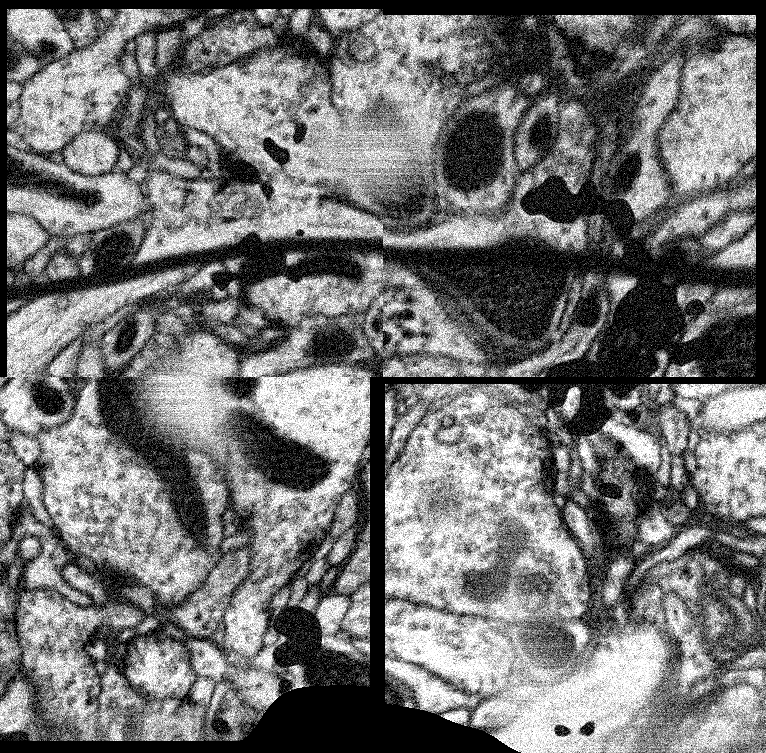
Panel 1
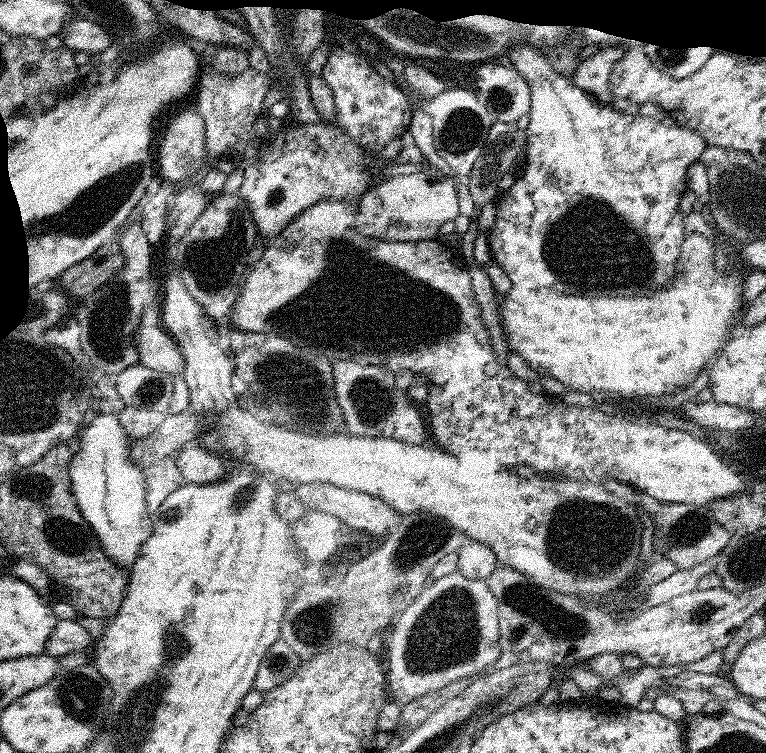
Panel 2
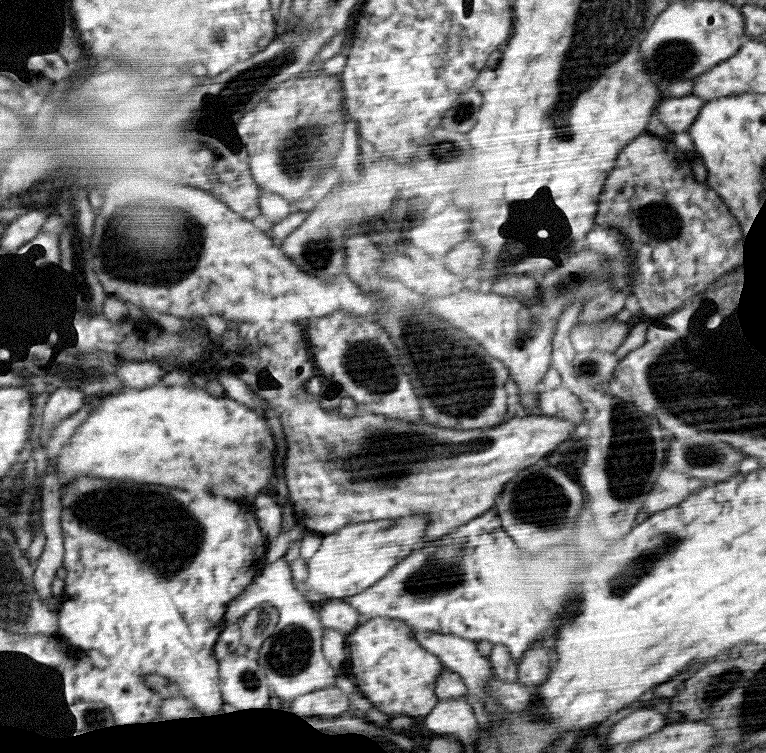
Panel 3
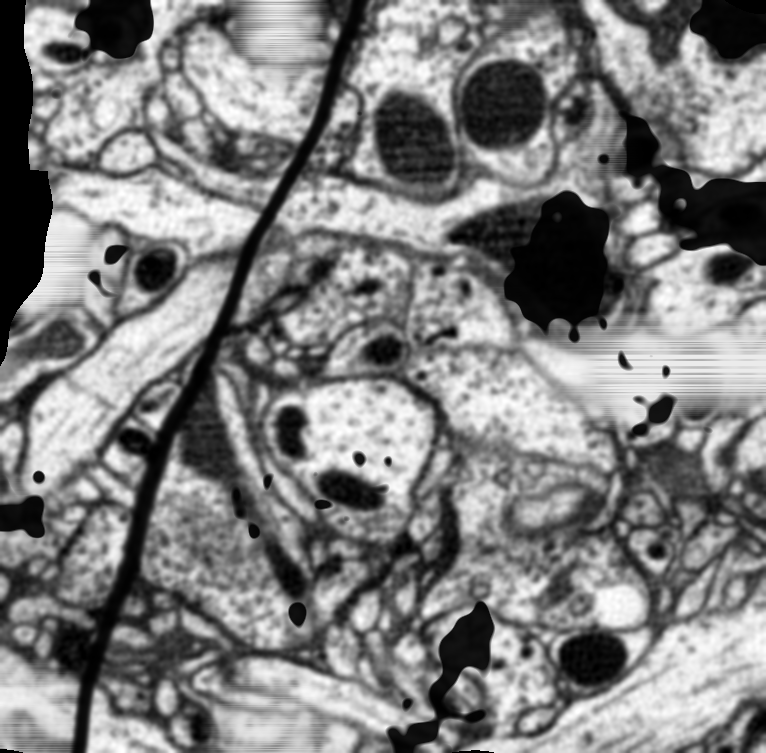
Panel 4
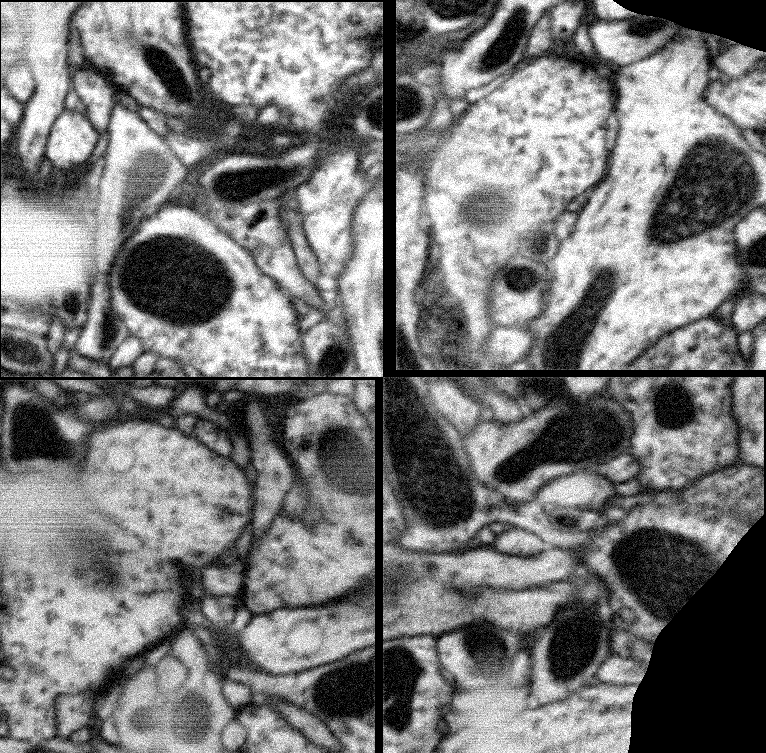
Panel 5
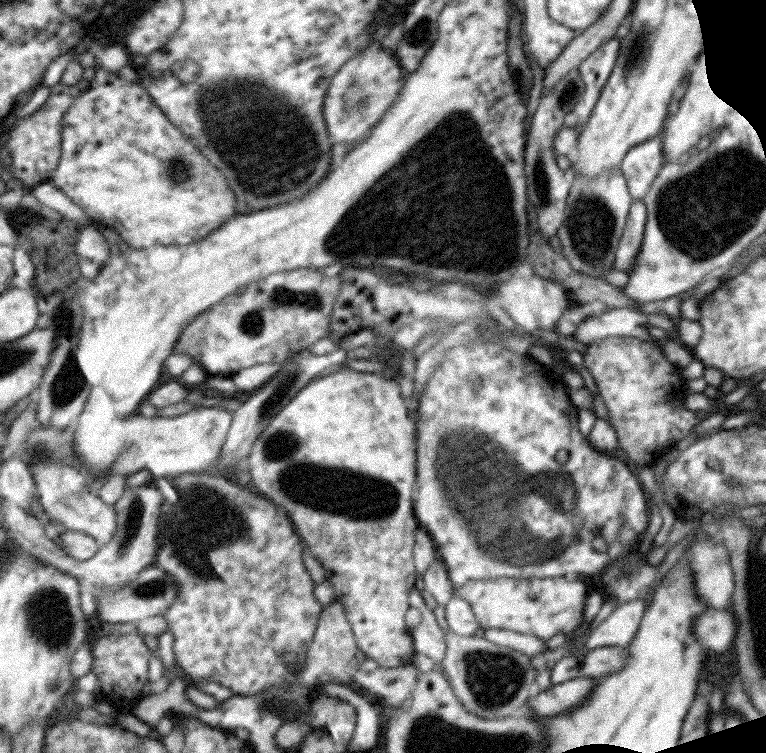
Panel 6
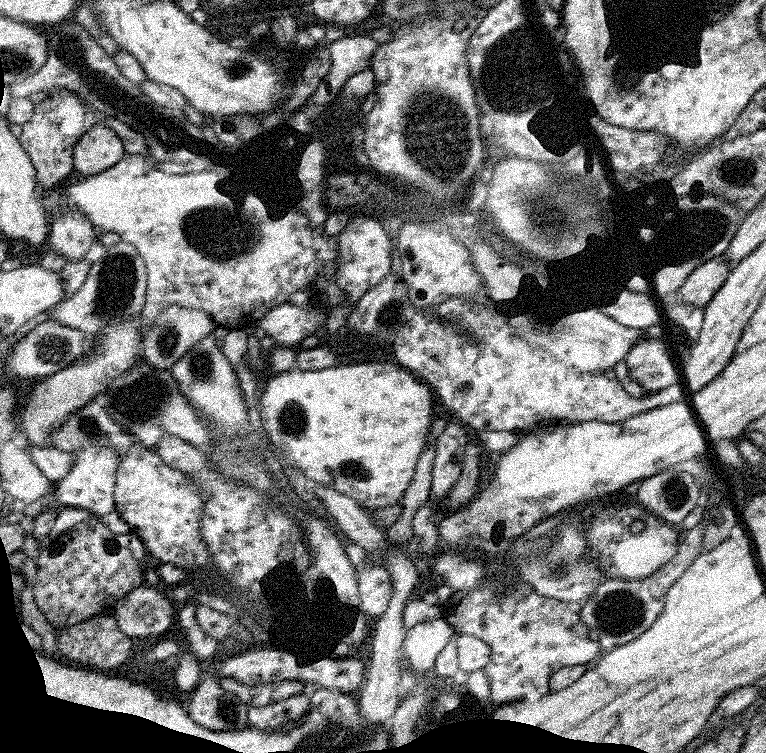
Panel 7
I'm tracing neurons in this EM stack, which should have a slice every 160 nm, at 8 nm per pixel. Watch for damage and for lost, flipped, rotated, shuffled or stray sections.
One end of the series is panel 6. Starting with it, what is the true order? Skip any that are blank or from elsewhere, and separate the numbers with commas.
6, 1, 4, 7, 5, 3, 2

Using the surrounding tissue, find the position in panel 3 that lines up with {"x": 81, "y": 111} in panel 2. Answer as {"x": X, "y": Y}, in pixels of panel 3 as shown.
{"x": 669, "y": 643}

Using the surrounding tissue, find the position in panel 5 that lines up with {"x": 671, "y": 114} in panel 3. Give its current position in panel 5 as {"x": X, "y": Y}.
{"x": 732, "y": 300}

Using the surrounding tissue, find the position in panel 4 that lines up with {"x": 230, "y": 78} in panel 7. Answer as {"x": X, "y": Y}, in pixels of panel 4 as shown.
{"x": 263, "y": 90}

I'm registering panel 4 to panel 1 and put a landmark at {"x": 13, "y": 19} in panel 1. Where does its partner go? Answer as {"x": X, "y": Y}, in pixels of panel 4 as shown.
{"x": 50, "y": 26}

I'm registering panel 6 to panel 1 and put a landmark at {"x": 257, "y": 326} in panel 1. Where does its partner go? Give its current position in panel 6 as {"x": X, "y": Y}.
{"x": 231, "y": 387}

